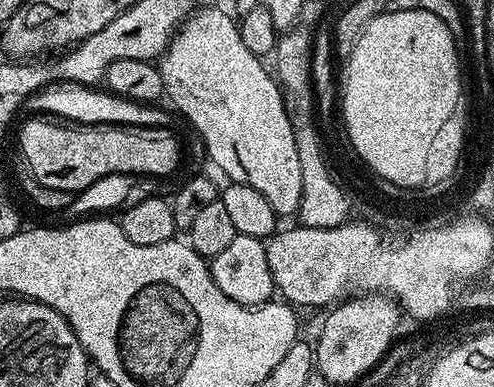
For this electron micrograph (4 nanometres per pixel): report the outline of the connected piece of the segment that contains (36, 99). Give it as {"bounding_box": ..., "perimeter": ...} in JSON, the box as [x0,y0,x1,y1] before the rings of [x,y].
{"bounding_box":[25,84,174,127],"perimeter":[[[52,84],[36,91],[26,98],[25,103],[31,113],[50,115],[79,125],[86,126],[136,126],[136,127],[166,127],[174,126],[174,114],[170,110],[159,109],[157,105],[139,104],[129,99],[112,95],[105,89],[85,87],[79,84]]]}

